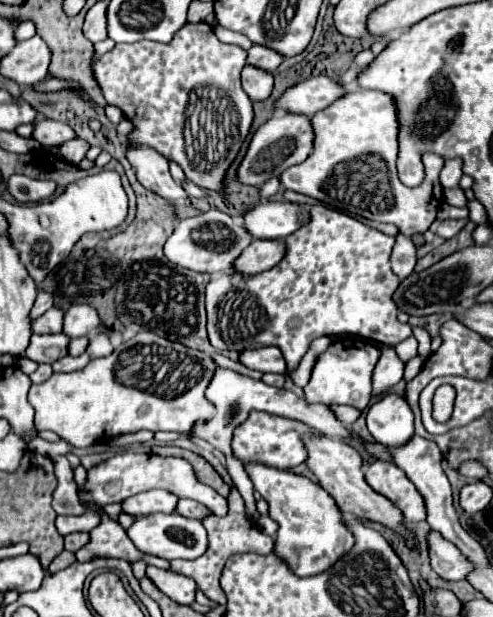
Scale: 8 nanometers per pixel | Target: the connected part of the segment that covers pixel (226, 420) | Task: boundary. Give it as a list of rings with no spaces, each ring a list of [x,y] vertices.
[[[217,367],[213,377],[211,377],[211,385],[207,387],[207,399],[215,405],[215,415],[211,417],[211,421],[199,421],[199,425],[195,425],[195,429],[191,429],[191,433],[176,433],[176,432],[156,432],[154,440],[160,444],[169,444],[177,439],[203,439],[207,441],[211,447],[219,449],[225,459],[227,459],[227,471],[237,487],[237,491],[241,493],[241,497],[245,499],[245,507],[247,507],[247,515],[249,519],[257,521],[261,515],[255,507],[255,497],[253,497],[253,485],[247,477],[247,473],[243,471],[243,463],[231,453],[231,435],[233,431],[243,423],[247,421],[249,413],[251,411],[267,411],[267,413],[273,413],[273,415],[281,415],[281,417],[289,417],[289,419],[297,419],[297,421],[303,421],[315,429],[319,429],[321,433],[329,435],[329,437],[339,437],[339,439],[345,439],[349,437],[347,429],[341,425],[341,421],[337,421],[337,417],[321,403],[313,405],[313,403],[307,403],[305,399],[297,397],[293,391],[287,391],[287,389],[277,389],[277,387],[271,387],[271,385],[265,385],[263,381],[255,381],[251,377],[245,377],[245,375],[239,375],[231,369],[223,369],[223,367]]]

